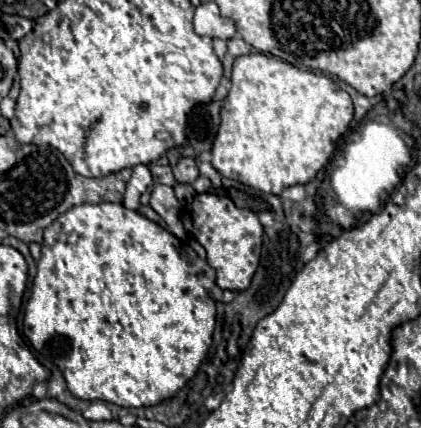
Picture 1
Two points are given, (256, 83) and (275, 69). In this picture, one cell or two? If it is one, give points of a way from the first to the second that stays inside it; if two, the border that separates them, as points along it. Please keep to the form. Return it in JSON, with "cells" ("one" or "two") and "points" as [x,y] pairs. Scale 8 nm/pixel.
{"cells":"one","points":[[258,76]]}

